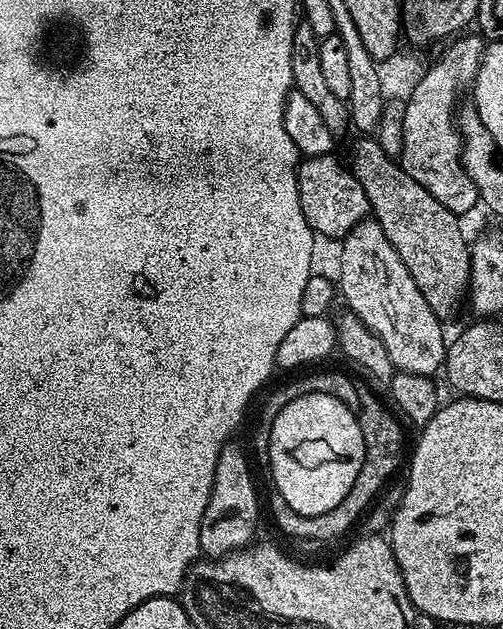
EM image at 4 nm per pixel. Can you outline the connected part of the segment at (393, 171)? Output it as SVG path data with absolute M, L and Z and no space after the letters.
M373 136L359 137L362 138L355 143L354 150L350 153L350 161L348 157L348 168L364 187L364 195L368 195L373 220L378 221L384 235L388 237L388 242L392 243L405 267L408 267L408 272L419 287L421 295L424 295L428 307L438 318L447 319L457 311L461 301L463 304L470 287L470 245L468 237L466 241L461 227L458 226L459 214L448 211L448 207L444 207L440 199L432 199L432 195L428 195L428 191L424 191L424 187L420 187L420 183L416 183L416 179L412 179L412 175L408 175L397 160L390 161L385 147L380 142L373 141L370 138Z

